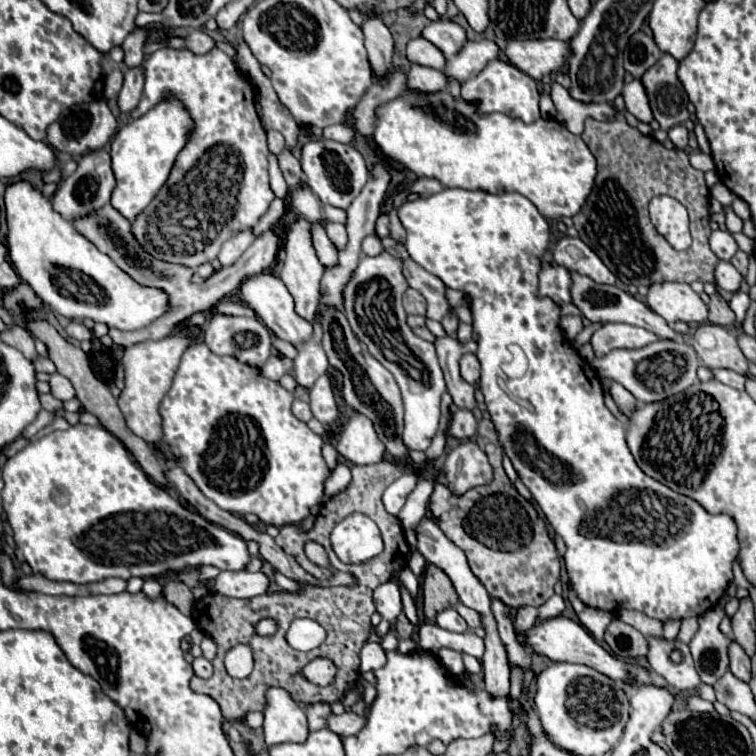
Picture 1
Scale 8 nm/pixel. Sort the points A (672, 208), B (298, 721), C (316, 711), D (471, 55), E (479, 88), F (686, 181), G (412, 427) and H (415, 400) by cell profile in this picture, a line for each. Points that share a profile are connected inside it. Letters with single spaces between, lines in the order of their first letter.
A
B
C
D
E
F
G H

